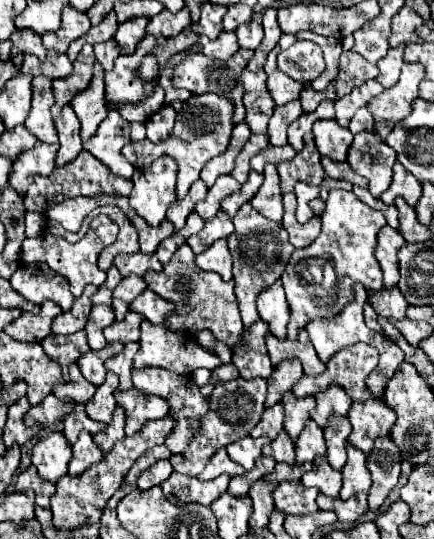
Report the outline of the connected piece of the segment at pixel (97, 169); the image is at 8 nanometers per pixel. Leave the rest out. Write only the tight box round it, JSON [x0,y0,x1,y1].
[24,151,132,211]

